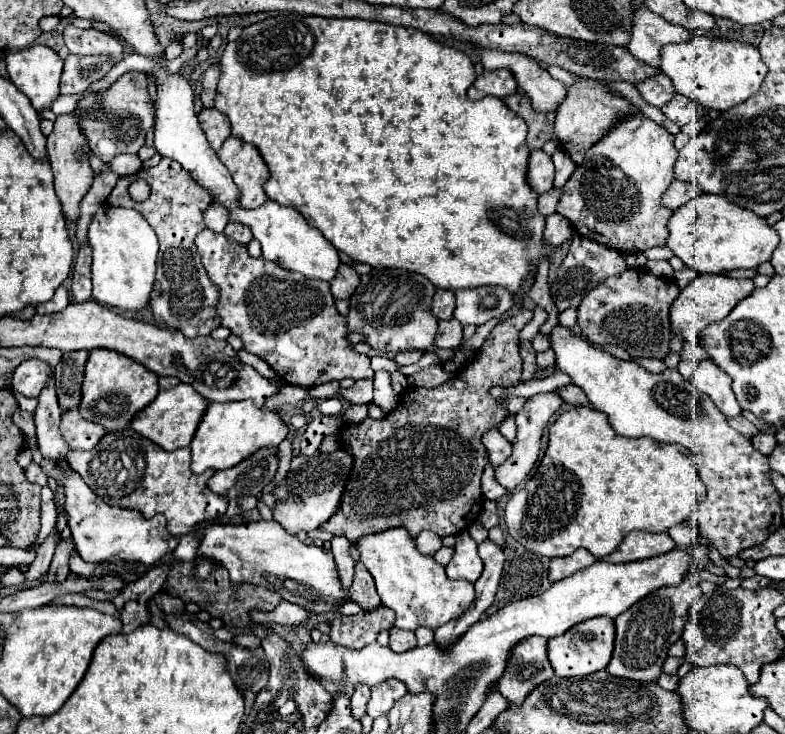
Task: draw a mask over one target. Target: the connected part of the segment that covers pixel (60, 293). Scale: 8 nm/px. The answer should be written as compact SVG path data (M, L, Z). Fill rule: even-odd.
M60 286L48 302L38 304L38 314L54 314L54 312L60 312L62 308L66 308L68 304L70 304L70 296L68 296L66 288Z

